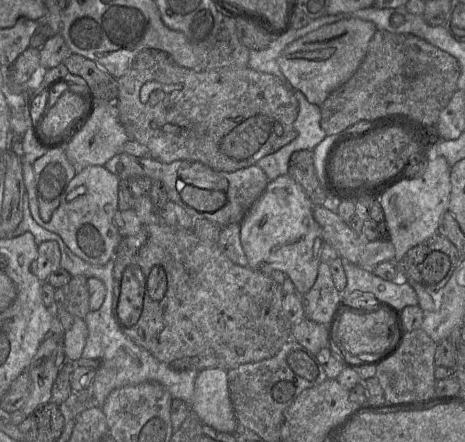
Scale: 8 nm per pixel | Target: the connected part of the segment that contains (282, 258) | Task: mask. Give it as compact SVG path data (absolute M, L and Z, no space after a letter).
M288 174L268 182L265 191L252 205L240 224L240 241L248 266L262 273L274 270L284 272L293 282L299 295L306 294L314 285L324 244L322 229L313 217L314 205L304 189Z

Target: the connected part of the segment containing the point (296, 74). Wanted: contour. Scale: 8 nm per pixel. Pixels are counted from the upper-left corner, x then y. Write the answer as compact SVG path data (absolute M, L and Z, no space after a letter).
M360 18L327 24L289 44L277 62L290 86L301 91L311 104L320 107L330 93L348 81L359 68L376 31L373 22Z

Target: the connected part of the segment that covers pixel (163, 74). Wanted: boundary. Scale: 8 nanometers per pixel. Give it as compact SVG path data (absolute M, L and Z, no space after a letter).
M144 49L133 59L127 72L118 78L118 86L115 100L118 118L129 139L145 145L150 157L163 163L198 161L216 171L233 172L256 165L258 160L297 137L294 122L299 105L293 91L277 77L249 66L197 71L178 65L162 50Z

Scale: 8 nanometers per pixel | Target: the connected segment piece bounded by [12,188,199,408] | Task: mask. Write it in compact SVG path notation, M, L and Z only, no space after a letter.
M26 188L23 196L23 218L13 231L12 237L20 236L25 232L33 234L37 245L47 240L56 241L61 253L60 267L67 270L71 276L84 275L87 278L96 277L100 279L105 286L106 294L101 307L95 311L90 310L84 317L88 328L88 337L82 352L82 357L101 360L100 367L96 370L95 378L92 383L94 406L102 408L108 395L116 388L141 384L148 381L161 384L167 389L173 399L181 399L191 406L194 397L194 383L199 371L177 371L158 361L148 350L137 345L127 337L115 321L112 312L115 256L104 265L92 265L74 254L58 234L44 229L33 219L29 209L28 192Z

